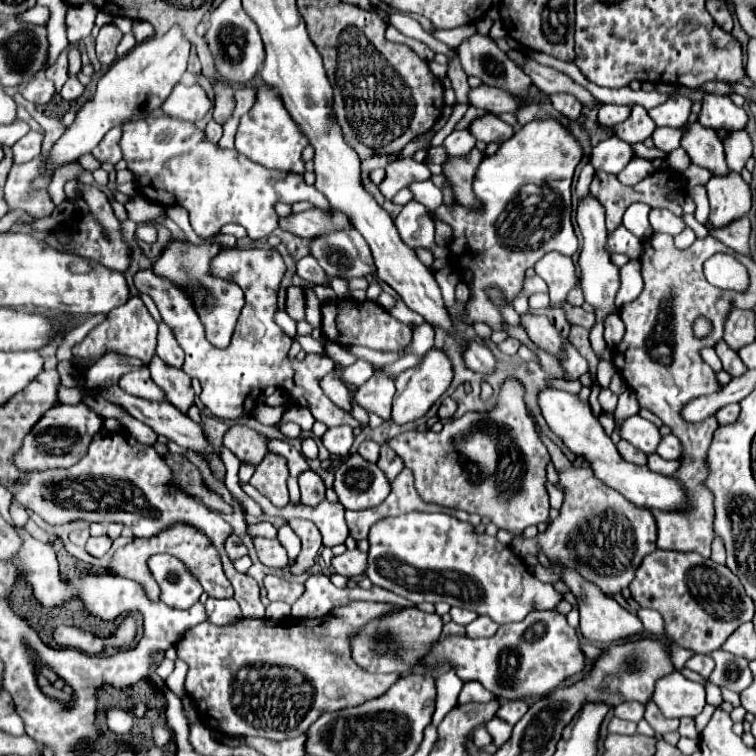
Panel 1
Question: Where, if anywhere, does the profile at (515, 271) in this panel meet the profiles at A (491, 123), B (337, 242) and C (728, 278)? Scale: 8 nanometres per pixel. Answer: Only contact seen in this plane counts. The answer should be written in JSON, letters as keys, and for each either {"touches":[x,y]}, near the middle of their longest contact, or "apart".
{"A":{"touches":[509,138]},"B":"apart","C":"apart"}

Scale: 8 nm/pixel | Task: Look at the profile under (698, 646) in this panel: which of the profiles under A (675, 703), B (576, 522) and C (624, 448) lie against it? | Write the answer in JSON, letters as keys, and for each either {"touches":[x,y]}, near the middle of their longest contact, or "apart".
{"A":"apart","B":{"touches":[638,565]},"C":"apart"}

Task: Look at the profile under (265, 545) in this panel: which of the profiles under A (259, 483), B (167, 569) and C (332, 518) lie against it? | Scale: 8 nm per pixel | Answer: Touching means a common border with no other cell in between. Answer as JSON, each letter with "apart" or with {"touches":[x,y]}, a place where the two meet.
{"A":"apart","B":"apart","C":"apart"}

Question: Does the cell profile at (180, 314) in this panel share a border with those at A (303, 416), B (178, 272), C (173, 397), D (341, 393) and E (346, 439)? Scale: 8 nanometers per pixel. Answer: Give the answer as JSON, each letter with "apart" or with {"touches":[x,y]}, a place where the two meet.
{"A":{"touches":[307,409]},"B":{"touches":[193,306]},"C":{"touches":[186,373]},"D":{"touches":[327,396]},"E":{"touches":[341,425]}}

